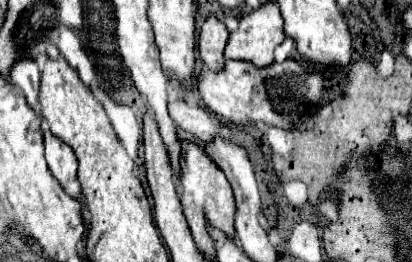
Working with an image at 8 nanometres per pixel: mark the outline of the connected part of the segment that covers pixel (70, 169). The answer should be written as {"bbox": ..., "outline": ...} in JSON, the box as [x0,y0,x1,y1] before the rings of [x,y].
{"bbox":[44,132,78,184],"outline":[[[52,132],[44,134],[44,144],[46,144],[48,168],[56,176],[56,180],[62,184],[76,180],[78,160],[76,160],[72,148],[68,144],[60,142],[56,136],[52,136]]]}

